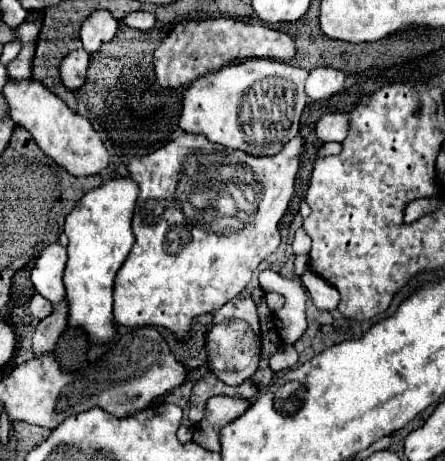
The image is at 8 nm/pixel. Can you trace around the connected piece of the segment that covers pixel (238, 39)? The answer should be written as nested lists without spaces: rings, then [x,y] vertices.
[[[217,17],[217,19],[199,19],[175,25],[175,29],[157,47],[153,55],[153,67],[155,67],[157,85],[161,89],[179,89],[187,87],[195,79],[223,65],[255,57],[289,61],[295,57],[295,41],[289,35],[269,29],[267,25],[261,23],[243,23],[235,19]]]

